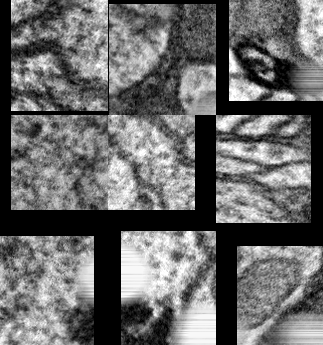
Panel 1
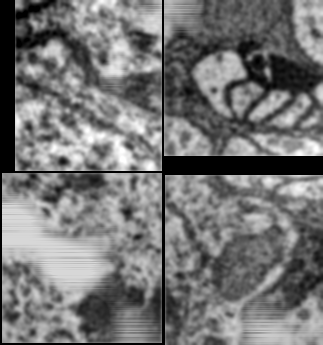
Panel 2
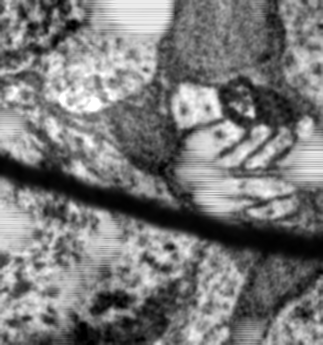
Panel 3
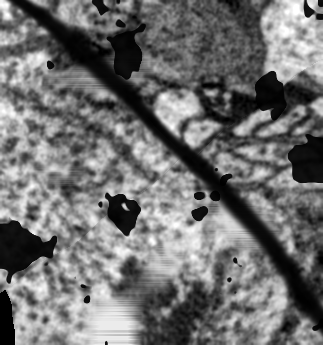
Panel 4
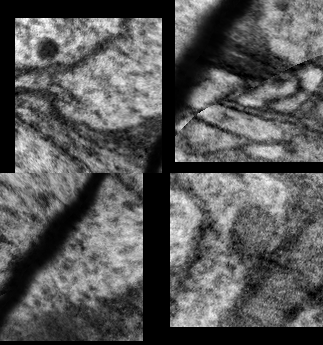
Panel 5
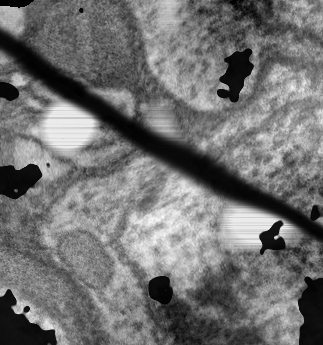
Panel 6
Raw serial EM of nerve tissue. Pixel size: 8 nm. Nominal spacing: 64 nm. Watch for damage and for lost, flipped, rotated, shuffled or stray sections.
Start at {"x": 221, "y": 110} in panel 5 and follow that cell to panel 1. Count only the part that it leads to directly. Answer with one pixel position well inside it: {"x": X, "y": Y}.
{"x": 269, "y": 155}

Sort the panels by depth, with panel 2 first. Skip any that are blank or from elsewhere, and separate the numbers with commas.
2, 4, 1, 6, 3, 5

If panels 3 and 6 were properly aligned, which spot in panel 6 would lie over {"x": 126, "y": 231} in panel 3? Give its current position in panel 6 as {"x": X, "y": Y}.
{"x": 207, "y": 219}

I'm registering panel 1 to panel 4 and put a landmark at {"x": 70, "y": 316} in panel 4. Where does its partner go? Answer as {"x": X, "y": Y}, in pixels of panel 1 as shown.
{"x": 17, "y": 342}

